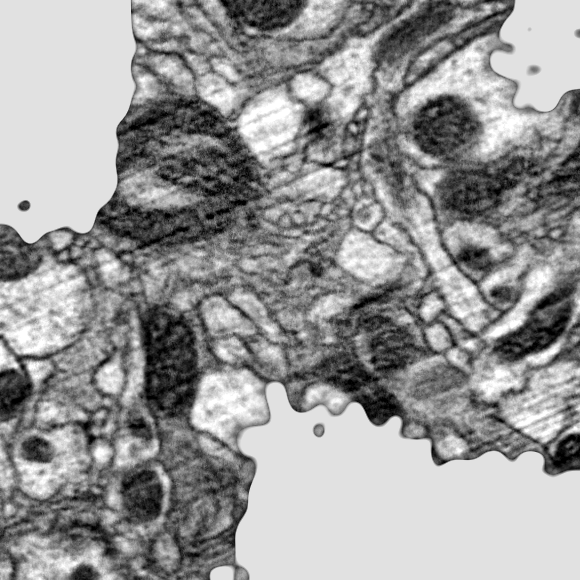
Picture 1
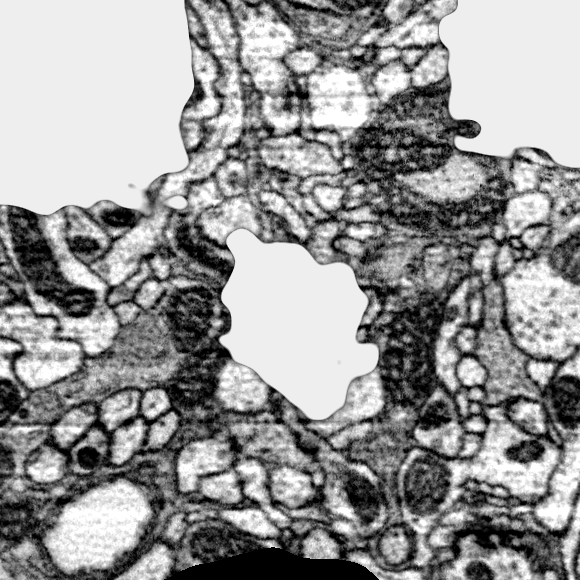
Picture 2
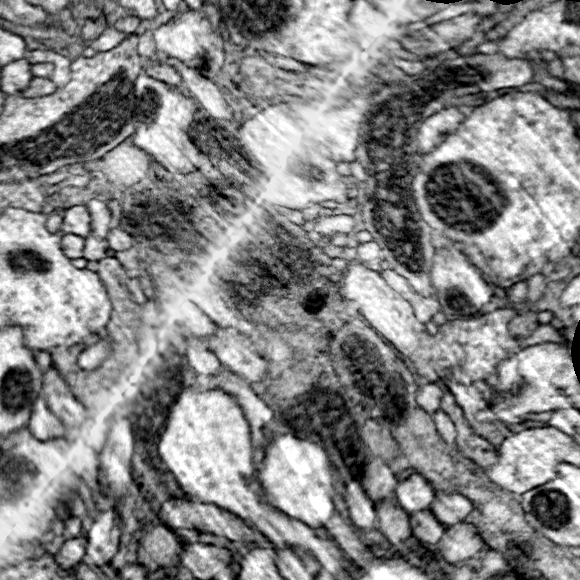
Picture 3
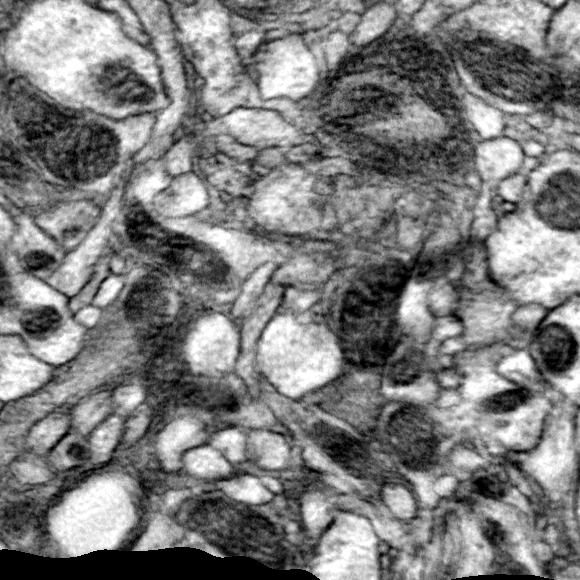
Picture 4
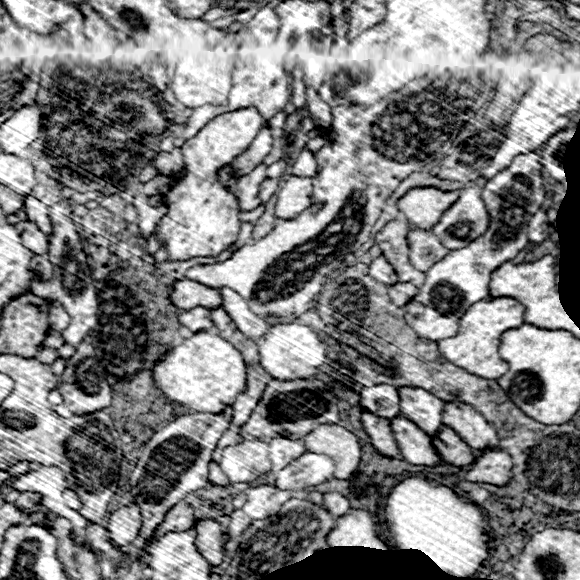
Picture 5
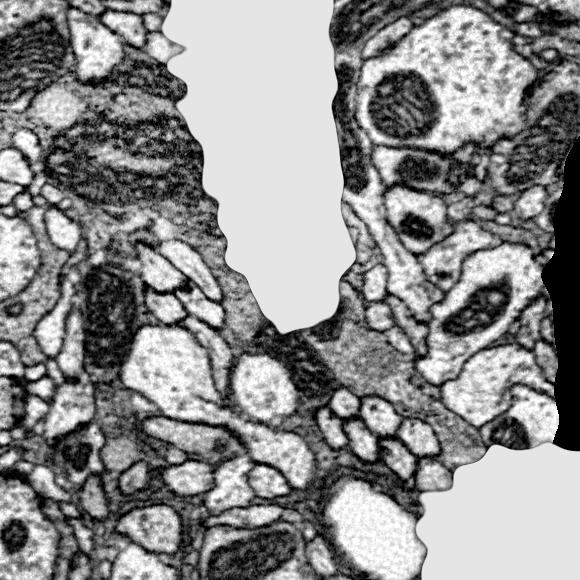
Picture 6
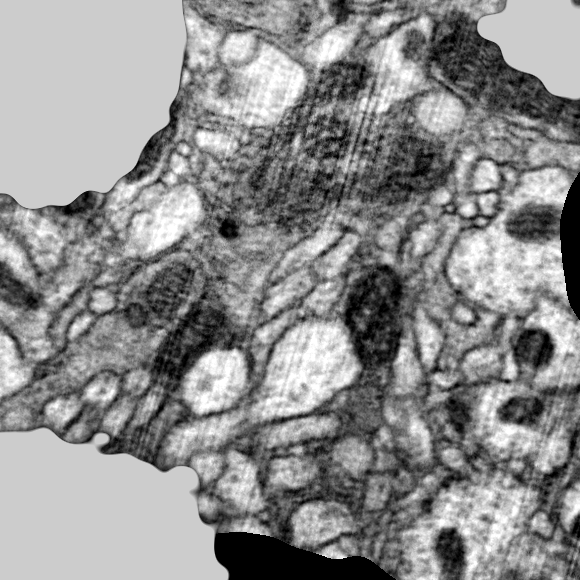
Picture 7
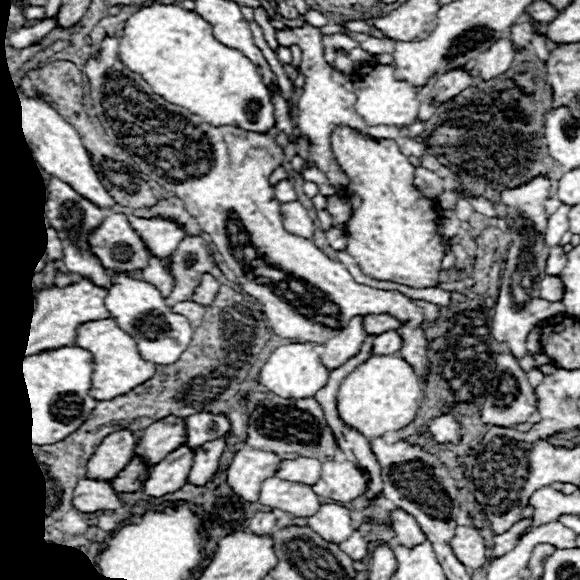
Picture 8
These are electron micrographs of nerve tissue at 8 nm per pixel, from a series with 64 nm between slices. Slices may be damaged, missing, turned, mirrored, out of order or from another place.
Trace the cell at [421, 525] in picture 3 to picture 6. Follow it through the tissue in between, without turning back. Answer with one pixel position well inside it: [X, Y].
[398, 460]

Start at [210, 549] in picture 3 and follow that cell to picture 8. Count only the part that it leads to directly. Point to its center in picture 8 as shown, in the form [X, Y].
[340, 480]

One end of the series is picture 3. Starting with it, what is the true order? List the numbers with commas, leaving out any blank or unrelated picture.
3, 7, 6, 1, 2, 4, 5, 8

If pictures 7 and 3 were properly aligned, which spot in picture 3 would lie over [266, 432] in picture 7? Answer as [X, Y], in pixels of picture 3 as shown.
[237, 524]

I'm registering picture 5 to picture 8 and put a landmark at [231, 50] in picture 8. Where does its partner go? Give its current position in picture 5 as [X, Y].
[370, 30]

